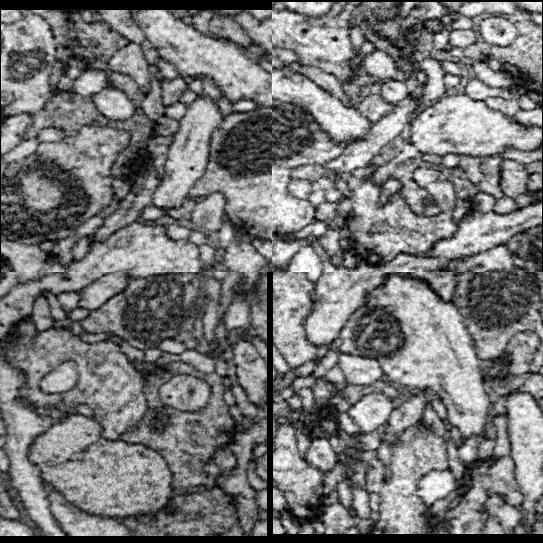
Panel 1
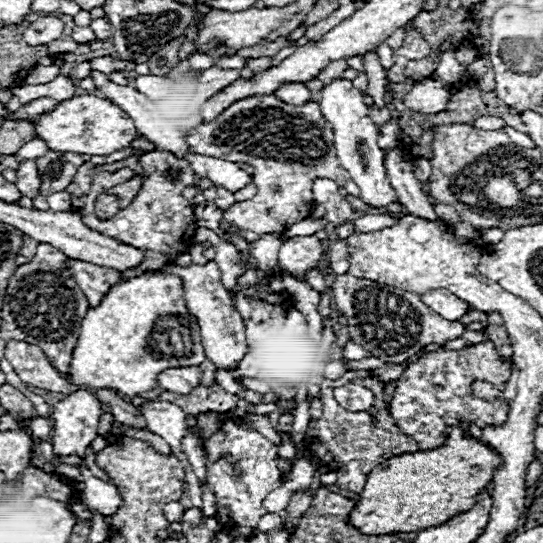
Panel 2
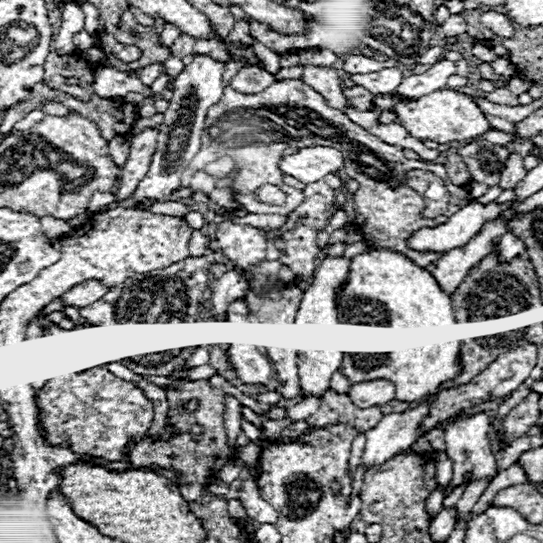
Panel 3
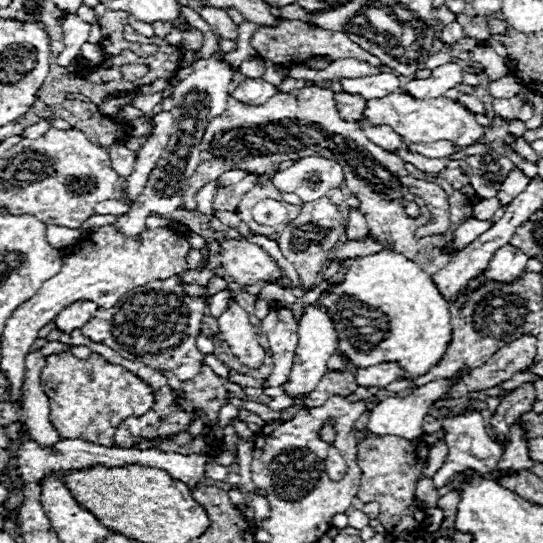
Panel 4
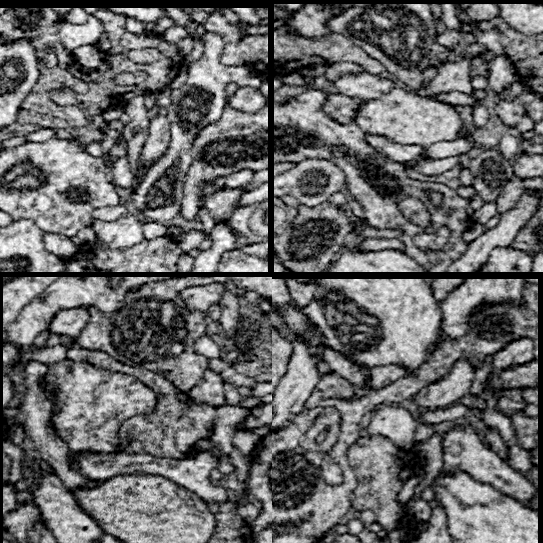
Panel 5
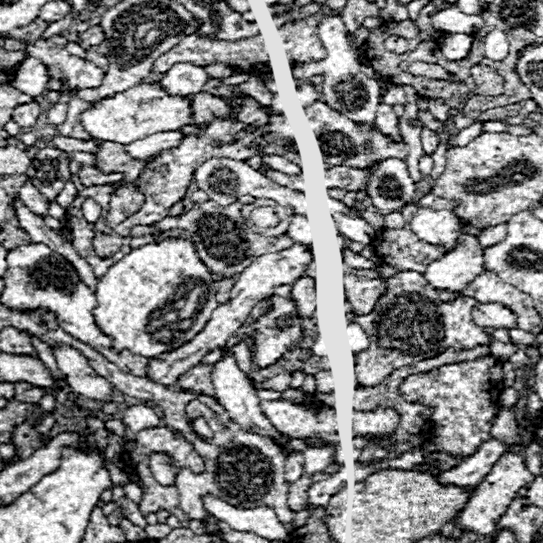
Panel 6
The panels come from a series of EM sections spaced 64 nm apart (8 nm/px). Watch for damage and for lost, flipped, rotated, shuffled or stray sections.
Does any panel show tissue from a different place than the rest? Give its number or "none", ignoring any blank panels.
none

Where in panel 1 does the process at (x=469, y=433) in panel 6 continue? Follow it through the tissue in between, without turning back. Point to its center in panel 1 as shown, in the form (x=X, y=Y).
(x=107, y=380)

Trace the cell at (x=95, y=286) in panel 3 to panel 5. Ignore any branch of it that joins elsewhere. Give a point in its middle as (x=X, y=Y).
(x=66, y=323)

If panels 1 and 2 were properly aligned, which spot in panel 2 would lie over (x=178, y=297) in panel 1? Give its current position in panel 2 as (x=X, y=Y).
(x=359, y=305)

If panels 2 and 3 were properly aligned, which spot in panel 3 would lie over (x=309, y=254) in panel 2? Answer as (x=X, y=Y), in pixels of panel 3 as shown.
(x=231, y=238)

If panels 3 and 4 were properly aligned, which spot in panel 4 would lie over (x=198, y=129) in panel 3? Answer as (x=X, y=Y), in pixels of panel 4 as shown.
(x=200, y=144)

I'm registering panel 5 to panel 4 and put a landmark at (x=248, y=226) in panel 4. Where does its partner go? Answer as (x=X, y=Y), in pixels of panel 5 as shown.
(x=244, y=233)

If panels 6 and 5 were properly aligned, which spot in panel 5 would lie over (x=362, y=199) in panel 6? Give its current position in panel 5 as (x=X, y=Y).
(x=186, y=208)

